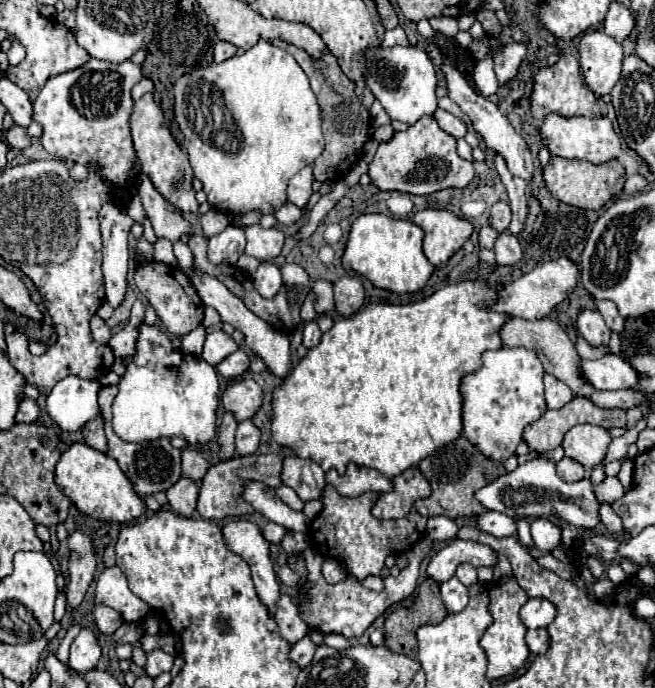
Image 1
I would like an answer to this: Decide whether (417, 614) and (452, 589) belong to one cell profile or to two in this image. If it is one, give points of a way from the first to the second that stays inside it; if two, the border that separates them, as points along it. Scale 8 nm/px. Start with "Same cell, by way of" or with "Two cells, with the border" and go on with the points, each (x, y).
Two cells, with the border (440, 583), (441, 600), (443, 601), (443, 604), (445, 604), (447, 610), (450, 613)

